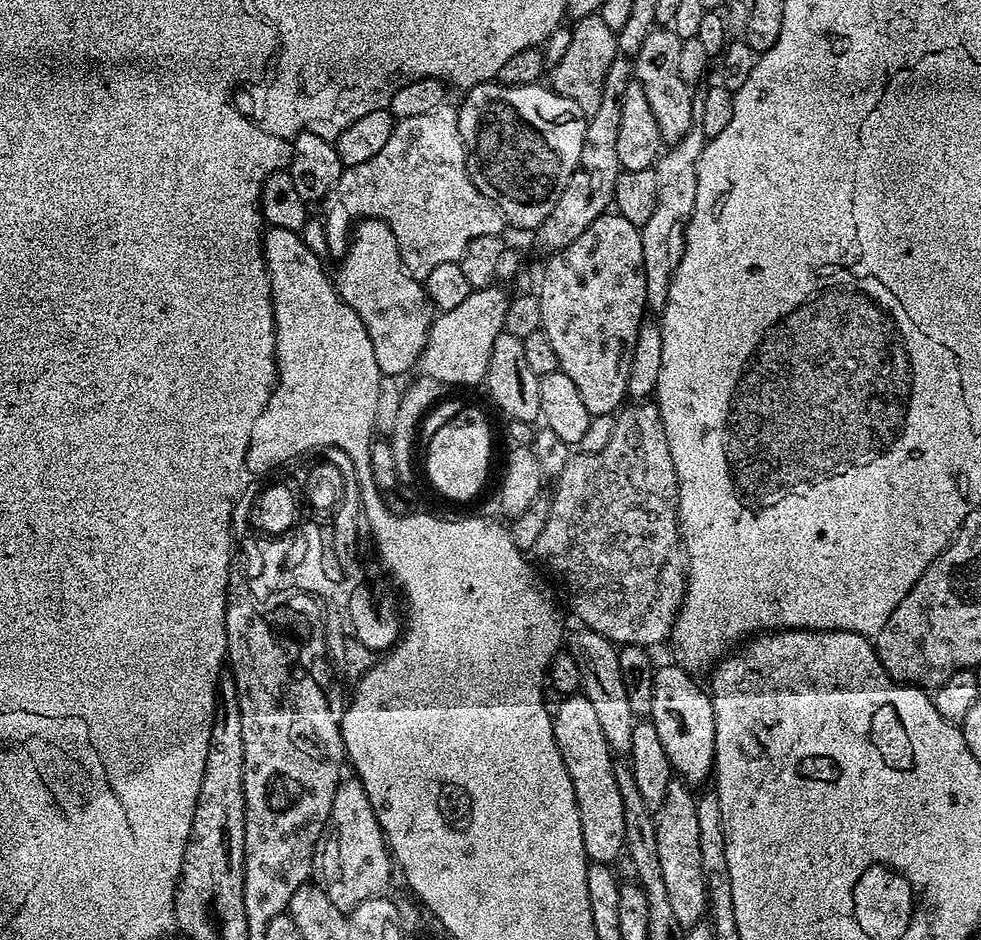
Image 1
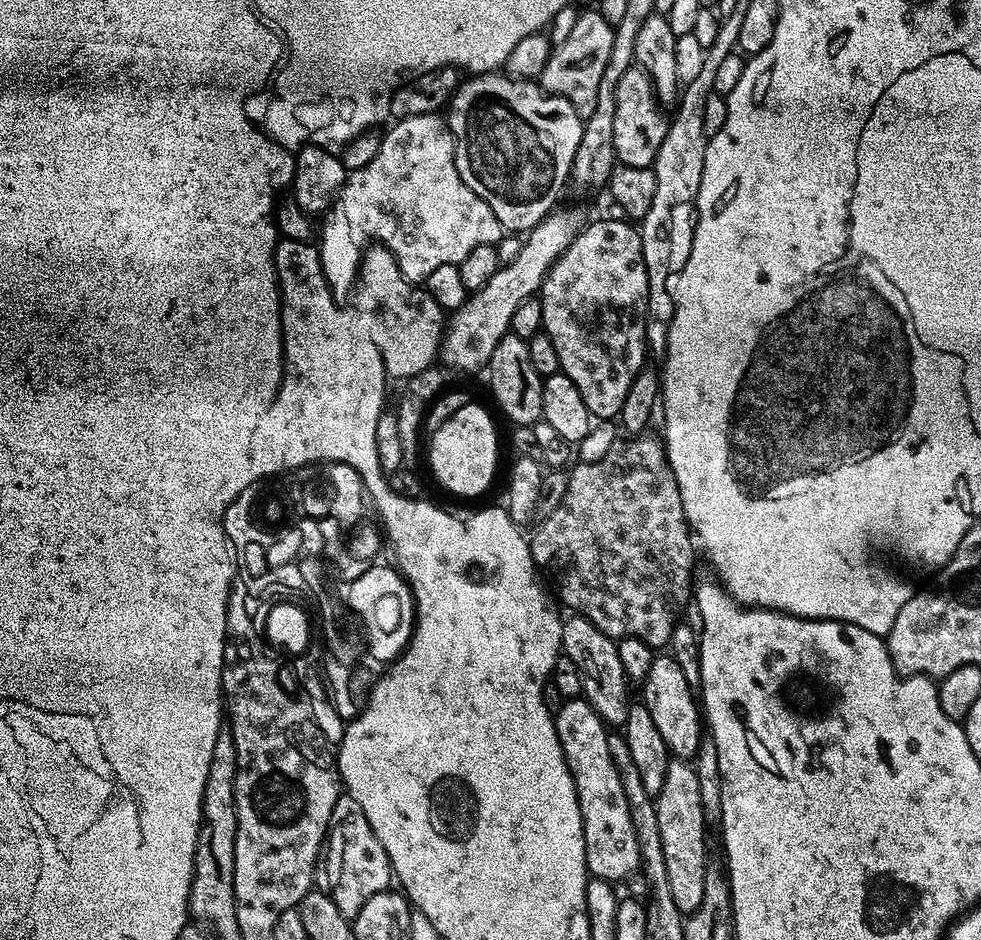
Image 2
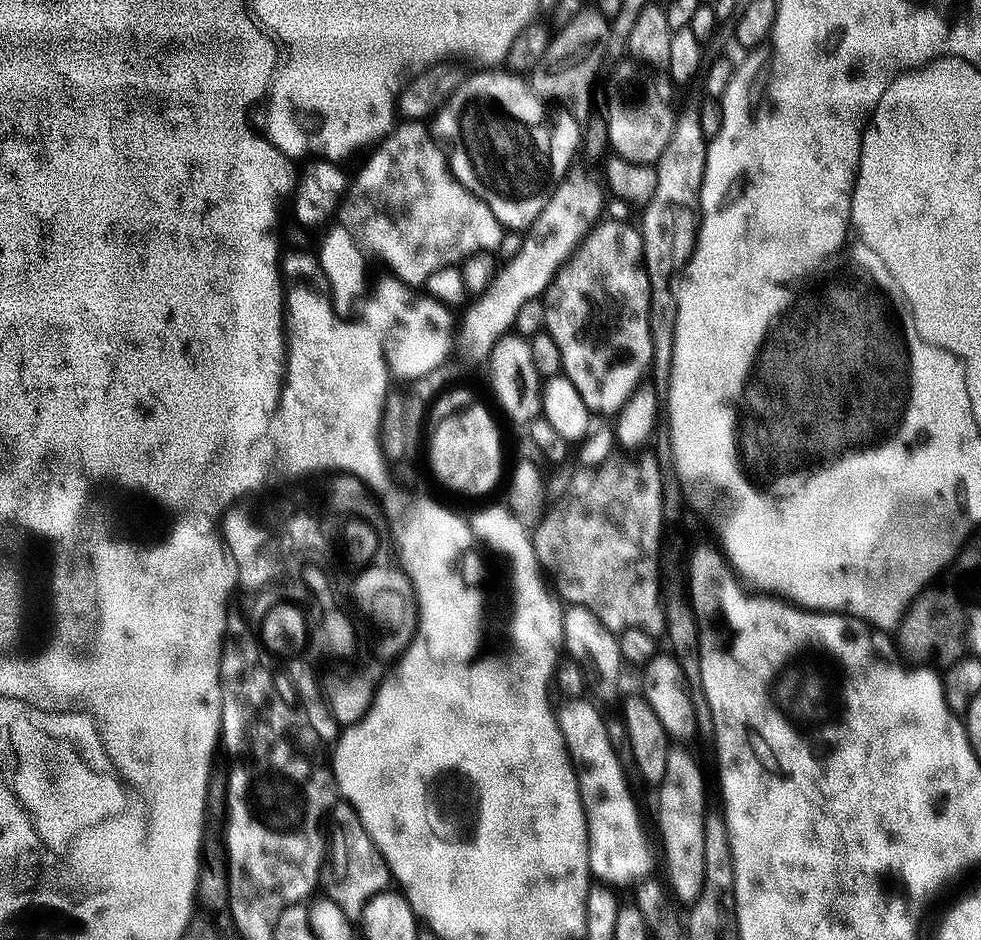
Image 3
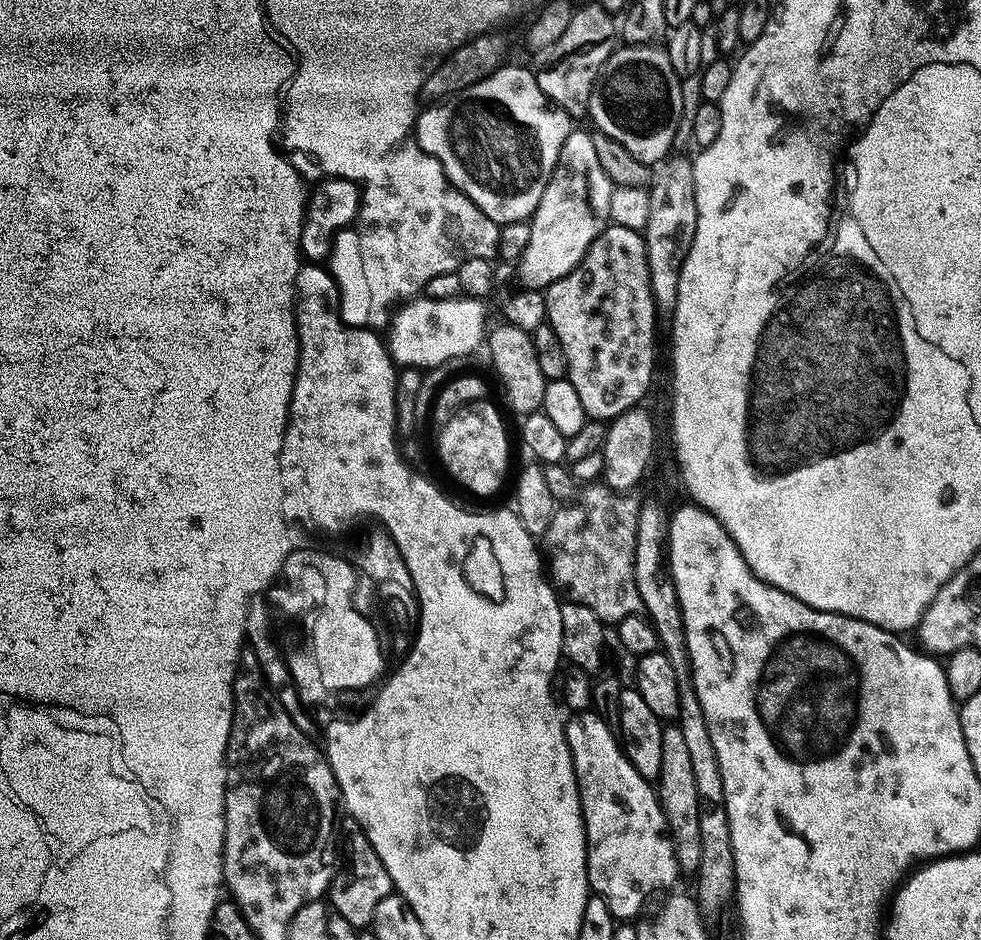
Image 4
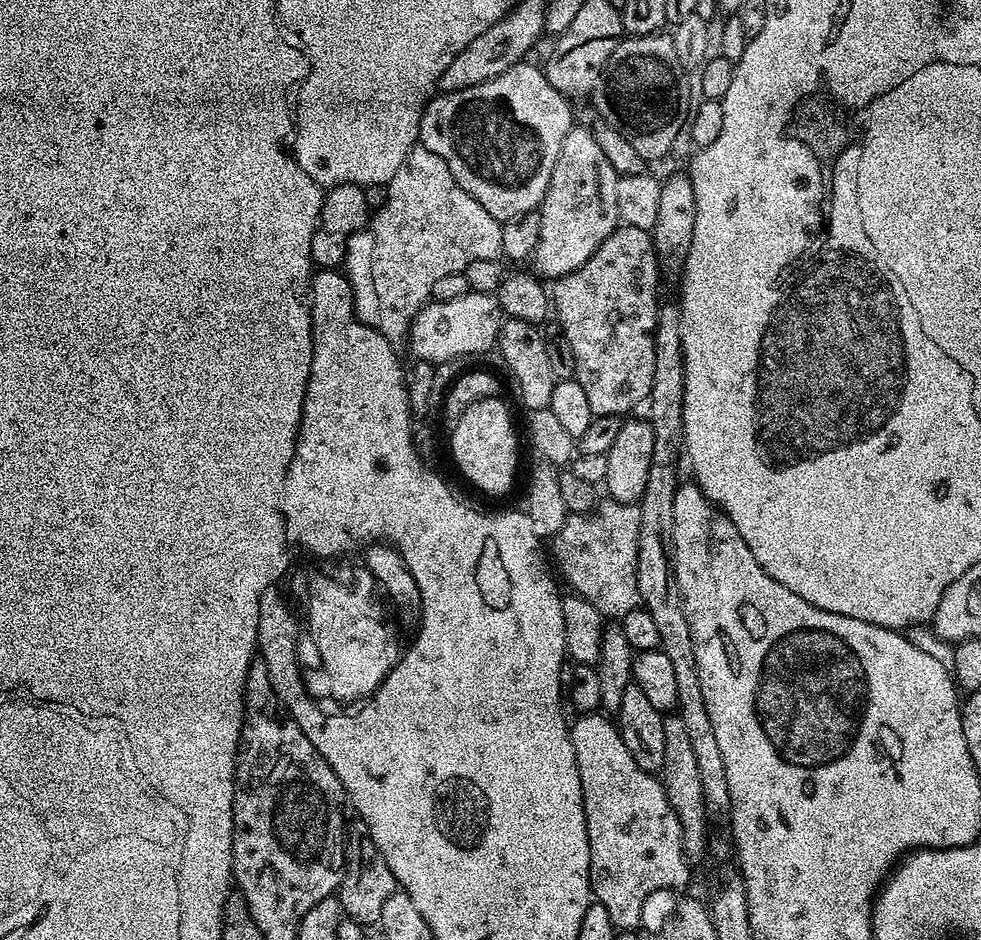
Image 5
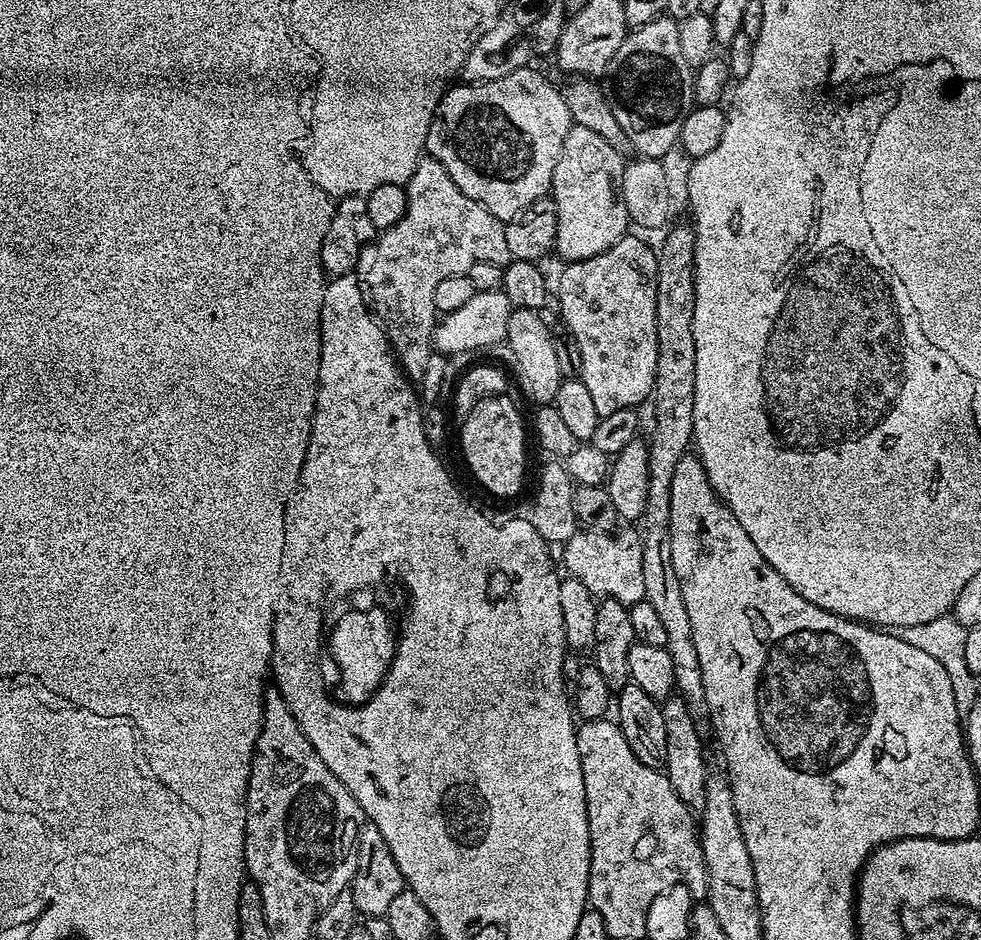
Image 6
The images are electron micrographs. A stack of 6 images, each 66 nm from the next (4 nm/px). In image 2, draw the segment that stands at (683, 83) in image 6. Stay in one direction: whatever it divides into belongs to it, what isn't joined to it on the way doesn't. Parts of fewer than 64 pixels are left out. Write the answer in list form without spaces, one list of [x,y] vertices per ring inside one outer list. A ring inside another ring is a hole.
[[[633,66],[618,78],[618,86],[614,90],[614,150],[616,151],[617,161],[626,166],[642,166],[651,168],[655,162],[659,147],[669,128],[669,117],[664,117],[665,109],[656,98],[656,88],[652,84],[652,79],[647,72],[639,66]]]

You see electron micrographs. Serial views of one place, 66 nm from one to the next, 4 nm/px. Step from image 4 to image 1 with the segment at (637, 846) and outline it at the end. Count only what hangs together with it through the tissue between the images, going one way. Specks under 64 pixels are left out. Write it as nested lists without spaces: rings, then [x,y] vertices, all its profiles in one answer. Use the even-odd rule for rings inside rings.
[[[568,694],[561,700],[564,701],[554,708],[552,729],[562,762],[566,762],[566,770],[574,786],[584,852],[593,864],[611,865],[612,860],[618,859],[625,851],[622,797],[612,769],[614,756],[608,751],[598,718],[583,694]]]

